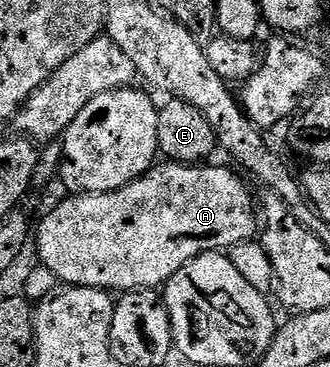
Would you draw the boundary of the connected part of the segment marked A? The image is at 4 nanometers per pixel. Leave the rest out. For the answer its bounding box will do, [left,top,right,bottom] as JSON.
[38,162,257,293]

